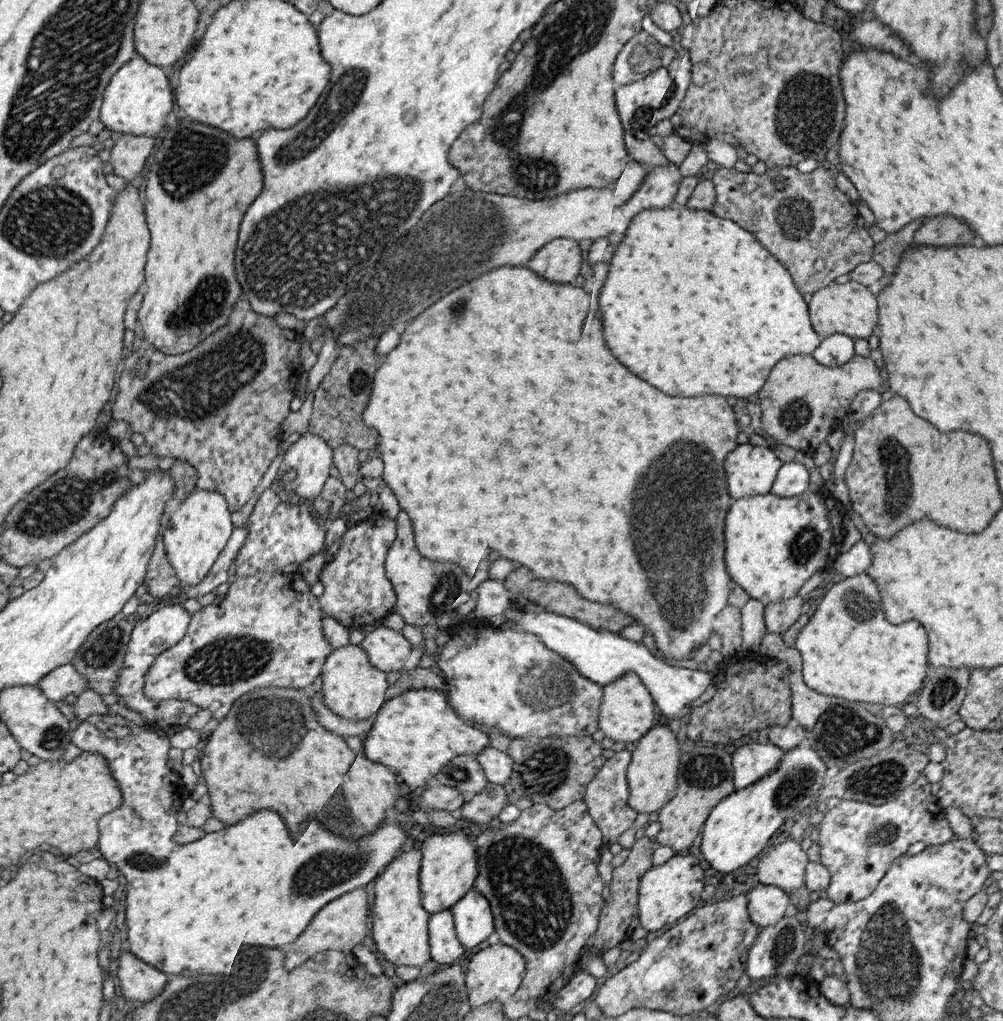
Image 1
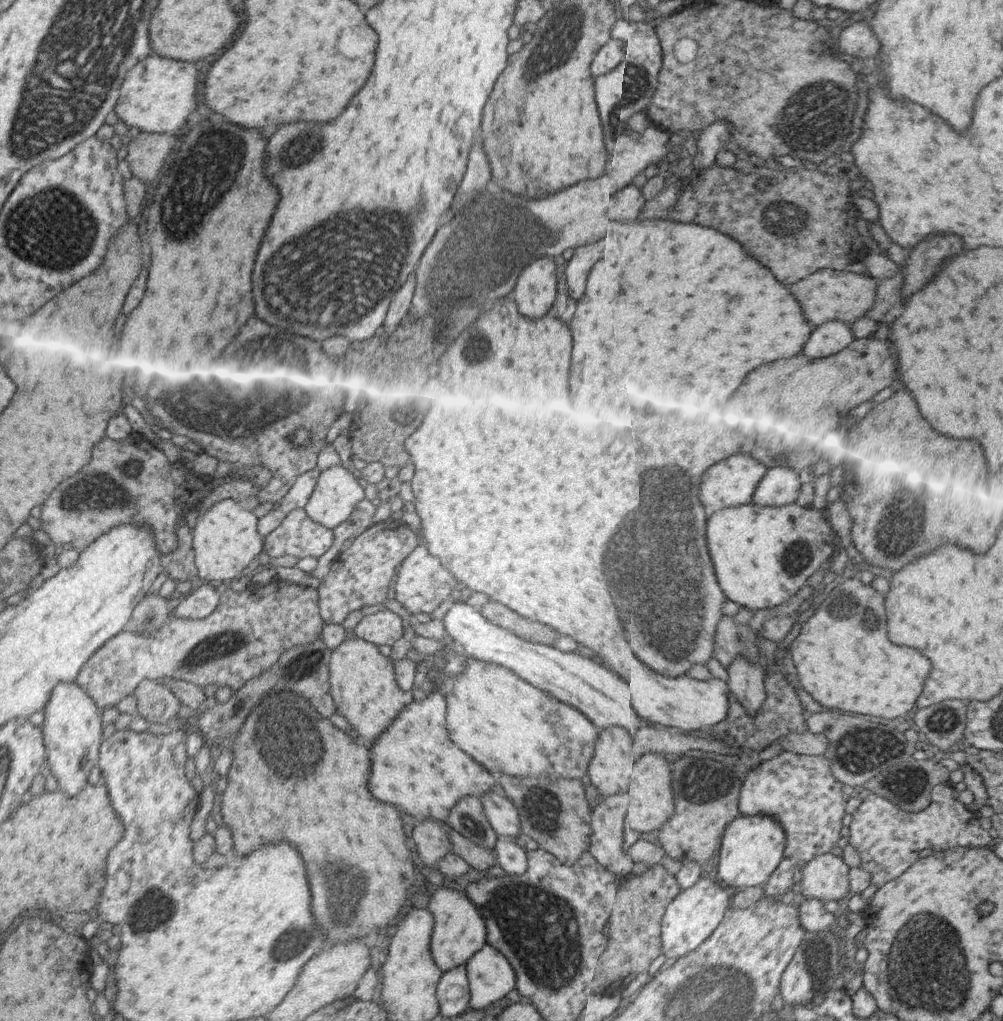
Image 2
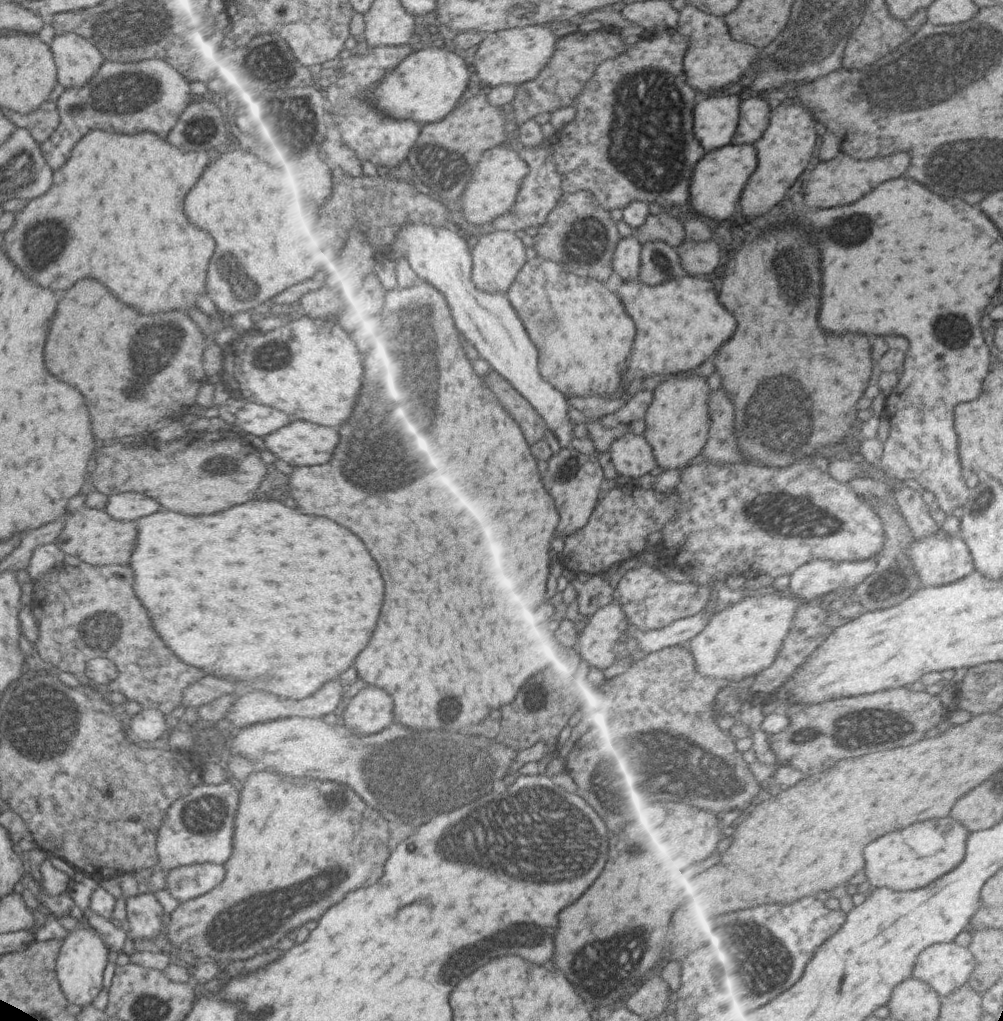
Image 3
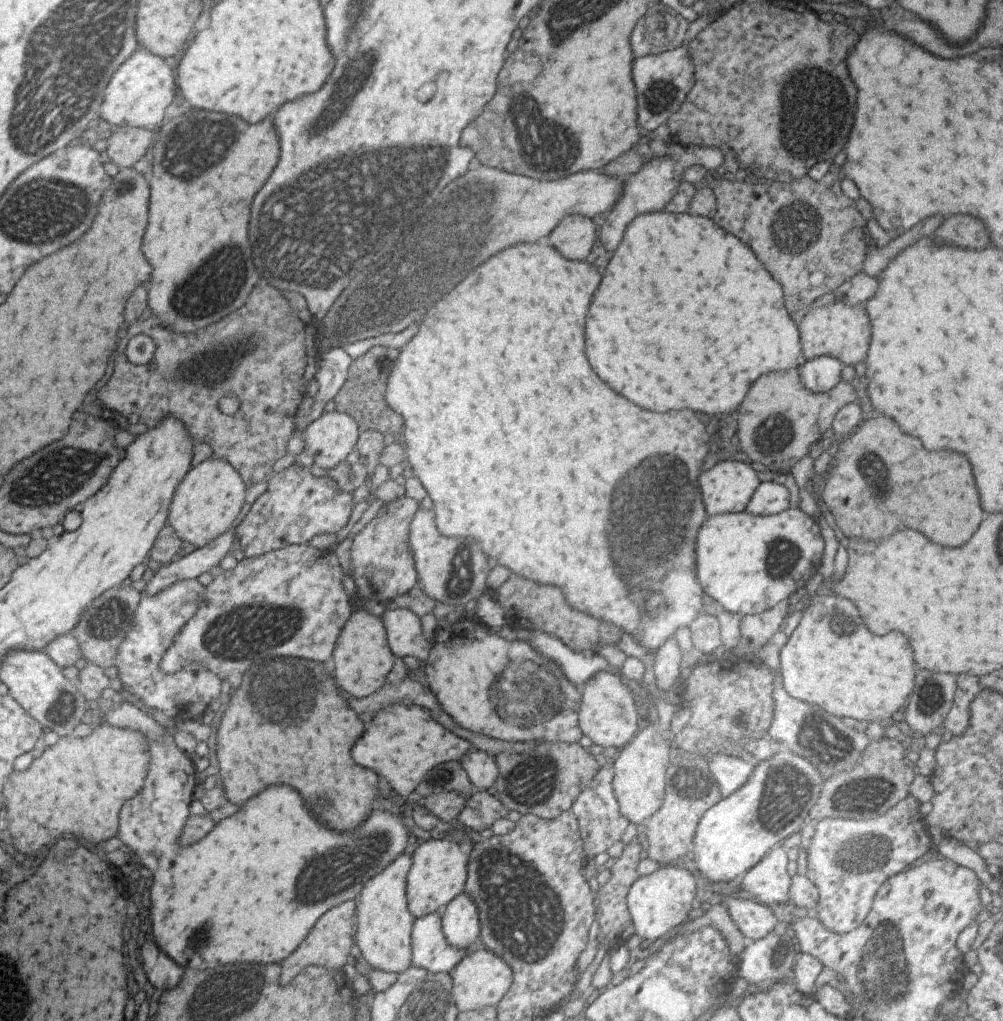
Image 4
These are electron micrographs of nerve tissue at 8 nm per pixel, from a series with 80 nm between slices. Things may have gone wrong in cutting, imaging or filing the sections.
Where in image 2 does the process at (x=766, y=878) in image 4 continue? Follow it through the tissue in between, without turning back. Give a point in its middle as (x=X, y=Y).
(x=824, y=877)

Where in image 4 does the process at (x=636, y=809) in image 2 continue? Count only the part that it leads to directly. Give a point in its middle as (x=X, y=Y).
(x=639, y=783)

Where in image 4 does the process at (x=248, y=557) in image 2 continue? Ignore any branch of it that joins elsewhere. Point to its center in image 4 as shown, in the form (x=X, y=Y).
(x=206, y=502)

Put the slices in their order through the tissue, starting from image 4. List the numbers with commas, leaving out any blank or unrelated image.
4, 1, 3, 2

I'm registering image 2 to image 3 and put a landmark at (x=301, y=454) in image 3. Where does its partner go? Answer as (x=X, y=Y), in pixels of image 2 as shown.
(x=729, y=468)

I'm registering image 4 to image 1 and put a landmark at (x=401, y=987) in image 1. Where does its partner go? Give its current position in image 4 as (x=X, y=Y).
(x=387, y=998)

